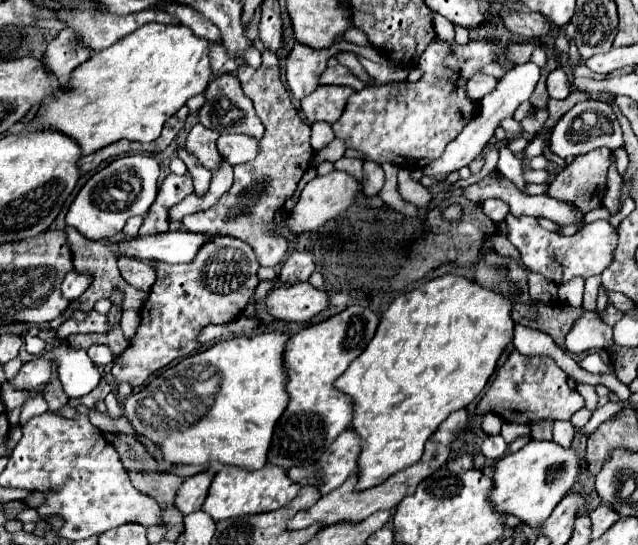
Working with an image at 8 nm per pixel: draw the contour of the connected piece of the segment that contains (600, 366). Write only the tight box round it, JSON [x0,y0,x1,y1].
[579,352,615,374]

